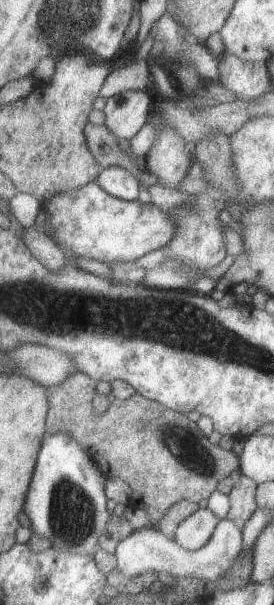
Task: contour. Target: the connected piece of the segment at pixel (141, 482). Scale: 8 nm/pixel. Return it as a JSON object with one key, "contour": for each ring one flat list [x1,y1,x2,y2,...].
{"contour":[[82,371,72,372,62,384,46,387,49,409,46,419,46,433,64,432,70,438,74,438,80,448,90,456,98,458,101,471,112,478,120,478,132,488,131,508,144,509,152,524,156,524,166,510,181,500,189,500,198,503,206,500,217,488,222,478,240,469,240,458,232,450,220,450,214,446,212,452,208,452,208,446,204,446,204,433,196,428,197,423,188,419,181,412,174,411,167,406,147,399,141,394,134,394,127,399,114,399,105,410,104,414,96,417,93,412,93,398,96,391,96,383,93,378]]}

